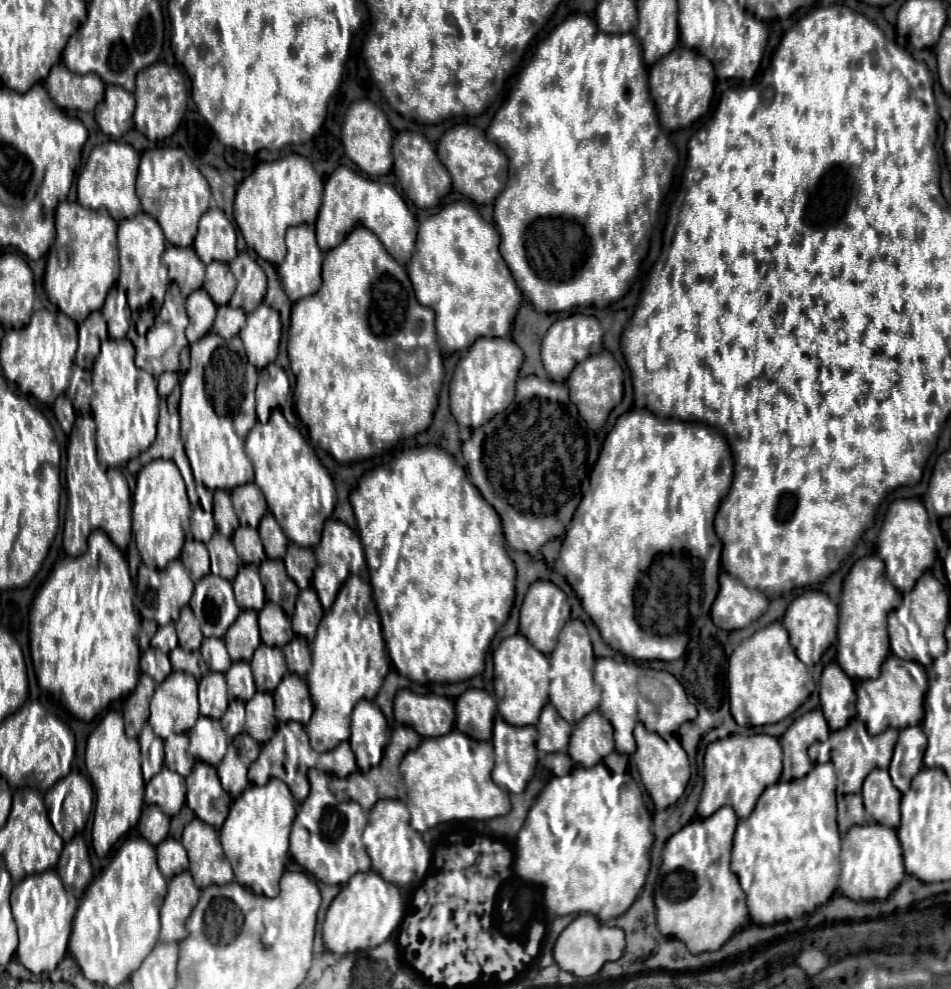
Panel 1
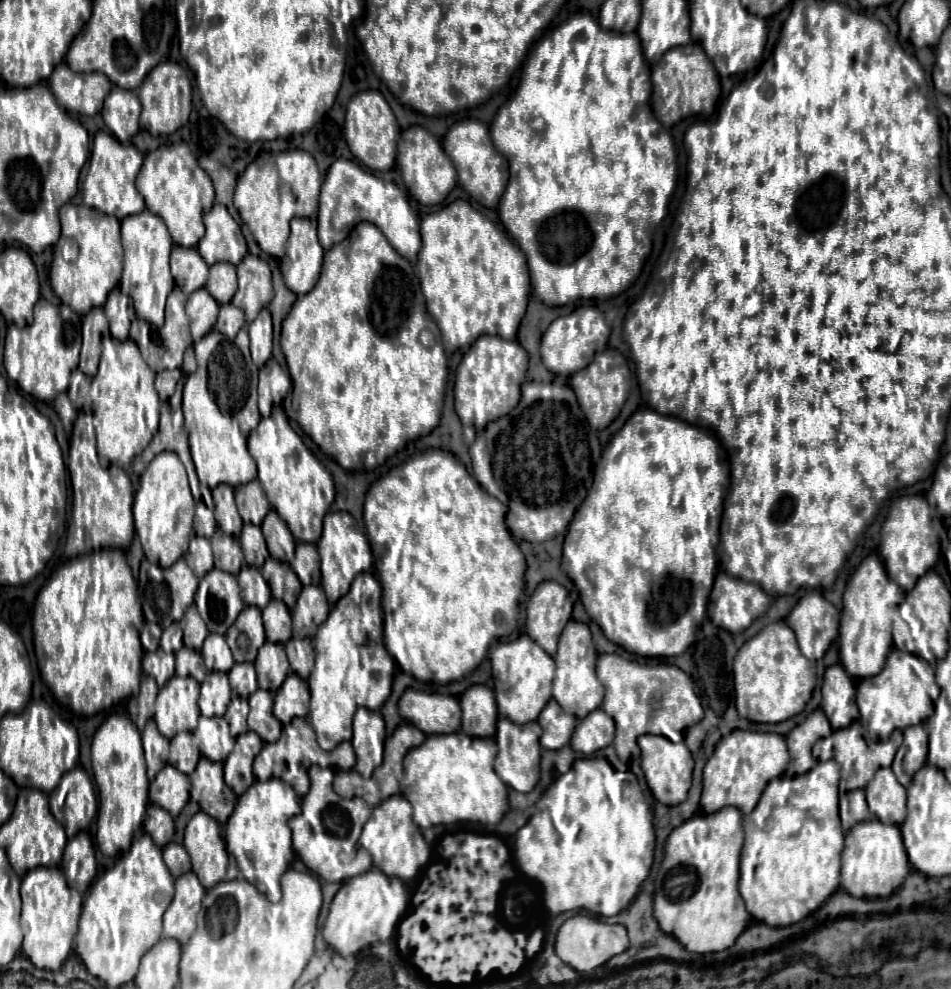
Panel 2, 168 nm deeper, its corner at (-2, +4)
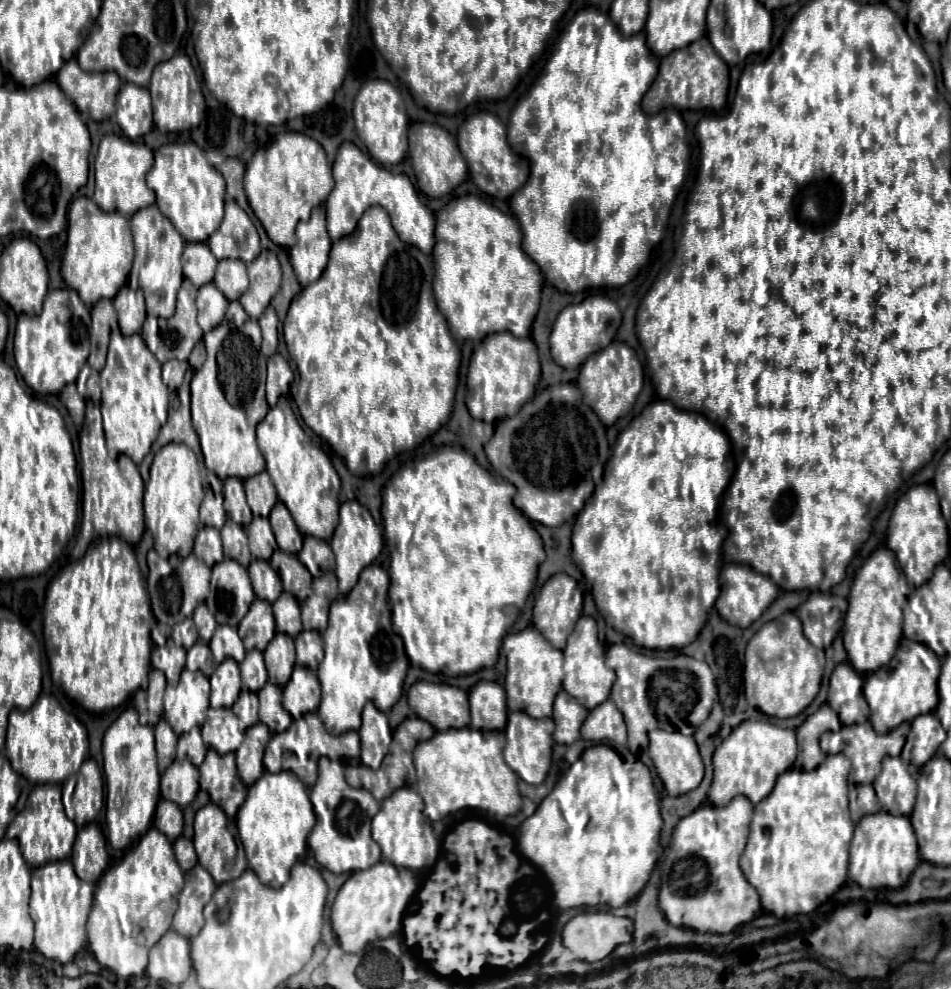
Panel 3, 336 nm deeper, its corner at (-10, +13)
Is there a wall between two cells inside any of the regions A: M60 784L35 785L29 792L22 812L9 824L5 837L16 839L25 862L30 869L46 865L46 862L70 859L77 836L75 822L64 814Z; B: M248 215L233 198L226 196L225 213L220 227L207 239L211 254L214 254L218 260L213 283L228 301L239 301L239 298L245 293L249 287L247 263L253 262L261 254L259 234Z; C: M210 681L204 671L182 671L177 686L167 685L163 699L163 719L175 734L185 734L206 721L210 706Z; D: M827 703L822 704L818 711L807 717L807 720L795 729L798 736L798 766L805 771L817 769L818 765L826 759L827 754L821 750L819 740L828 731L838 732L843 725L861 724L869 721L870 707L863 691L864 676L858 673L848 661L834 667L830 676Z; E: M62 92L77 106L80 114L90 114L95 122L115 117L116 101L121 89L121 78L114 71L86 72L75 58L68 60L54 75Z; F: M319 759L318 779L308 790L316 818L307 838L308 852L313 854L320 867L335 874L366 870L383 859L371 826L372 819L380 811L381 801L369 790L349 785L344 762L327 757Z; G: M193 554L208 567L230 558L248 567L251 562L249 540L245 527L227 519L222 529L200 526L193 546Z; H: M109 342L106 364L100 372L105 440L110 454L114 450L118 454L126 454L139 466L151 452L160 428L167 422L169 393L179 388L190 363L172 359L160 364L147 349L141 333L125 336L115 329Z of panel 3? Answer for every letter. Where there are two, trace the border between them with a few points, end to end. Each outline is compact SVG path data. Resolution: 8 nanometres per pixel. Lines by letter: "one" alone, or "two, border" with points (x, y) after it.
A: one
B: two, border (218, 261), (222, 258), (237, 258), (246, 263)
C: one
D: two, border (827, 702), (835, 713), (843, 724)
E: one
F: one
G: two, border (221, 529), (220, 541), (224, 557)
H: two, border (163, 365), (160, 368), (160, 376), (170, 391)

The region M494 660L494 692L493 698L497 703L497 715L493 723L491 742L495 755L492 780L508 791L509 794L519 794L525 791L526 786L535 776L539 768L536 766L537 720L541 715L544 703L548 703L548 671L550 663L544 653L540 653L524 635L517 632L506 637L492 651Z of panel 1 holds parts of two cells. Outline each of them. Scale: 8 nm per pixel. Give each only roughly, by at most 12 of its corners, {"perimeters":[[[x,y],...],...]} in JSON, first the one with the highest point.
{"perimeters":[[[519,632],[492,651],[497,715],[537,725],[548,657]],[[495,716],[491,777],[525,791],[539,768],[535,726]]]}

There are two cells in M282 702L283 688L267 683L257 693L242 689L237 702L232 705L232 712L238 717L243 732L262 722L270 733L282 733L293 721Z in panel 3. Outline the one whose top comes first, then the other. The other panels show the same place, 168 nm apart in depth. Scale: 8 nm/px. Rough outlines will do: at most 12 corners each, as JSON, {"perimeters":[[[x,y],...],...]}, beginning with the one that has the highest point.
{"perimeters":[[[267,683],[257,692],[259,722],[282,733],[293,718],[283,688]],[[242,689],[232,712],[243,732],[259,722],[257,693]]]}

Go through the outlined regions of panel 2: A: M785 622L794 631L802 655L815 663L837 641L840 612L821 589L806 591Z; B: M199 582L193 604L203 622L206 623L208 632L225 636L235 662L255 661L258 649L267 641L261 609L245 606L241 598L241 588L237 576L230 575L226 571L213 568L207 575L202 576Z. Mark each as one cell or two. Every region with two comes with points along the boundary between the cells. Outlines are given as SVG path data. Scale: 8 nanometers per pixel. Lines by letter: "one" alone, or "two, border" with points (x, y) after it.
A: one
B: two, border (244, 605), (234, 620), (225, 635)

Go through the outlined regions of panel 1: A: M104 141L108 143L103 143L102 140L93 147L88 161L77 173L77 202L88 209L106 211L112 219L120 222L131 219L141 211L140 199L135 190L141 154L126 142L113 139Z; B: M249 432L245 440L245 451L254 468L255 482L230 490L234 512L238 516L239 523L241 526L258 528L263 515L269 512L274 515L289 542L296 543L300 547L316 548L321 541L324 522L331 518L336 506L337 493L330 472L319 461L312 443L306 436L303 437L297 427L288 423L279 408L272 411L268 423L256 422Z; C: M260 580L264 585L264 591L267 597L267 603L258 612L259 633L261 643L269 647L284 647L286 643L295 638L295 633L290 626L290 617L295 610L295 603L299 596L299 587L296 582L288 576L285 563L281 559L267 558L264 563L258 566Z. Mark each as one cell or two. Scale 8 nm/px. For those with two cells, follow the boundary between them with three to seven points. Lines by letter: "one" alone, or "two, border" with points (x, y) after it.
A: one
B: two, border (255, 481), (255, 485), (265, 498), (267, 511)
C: two, border (267, 602), (271, 601), (279, 605), (289, 618)

